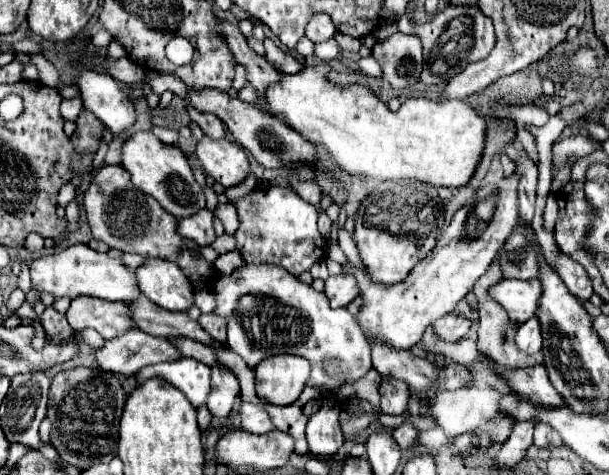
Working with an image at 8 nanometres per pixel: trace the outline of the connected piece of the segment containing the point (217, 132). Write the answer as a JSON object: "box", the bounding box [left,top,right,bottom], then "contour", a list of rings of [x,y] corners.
{"box":[191,111,225,139],"contour":[[[191,111],[191,121],[195,121],[201,131],[211,137],[211,139],[223,139],[225,137],[225,127],[223,127],[223,121],[211,113],[197,113],[197,111]]]}

